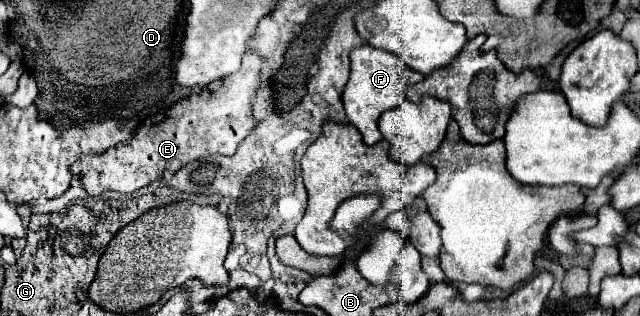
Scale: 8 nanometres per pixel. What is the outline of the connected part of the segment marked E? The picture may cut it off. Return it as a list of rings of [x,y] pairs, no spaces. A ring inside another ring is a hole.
[[[247,53],[237,73],[209,83],[197,95],[175,103],[163,115],[155,117],[155,121],[145,119],[131,143],[115,145],[107,153],[91,159],[81,159],[71,167],[73,175],[81,175],[83,187],[93,197],[103,191],[133,193],[149,185],[153,179],[161,179],[165,171],[175,173],[191,161],[205,159],[209,155],[233,155],[237,145],[259,123],[253,115],[253,99],[261,89],[261,65],[263,61],[259,55]],[[177,117],[183,121],[175,121]]]

